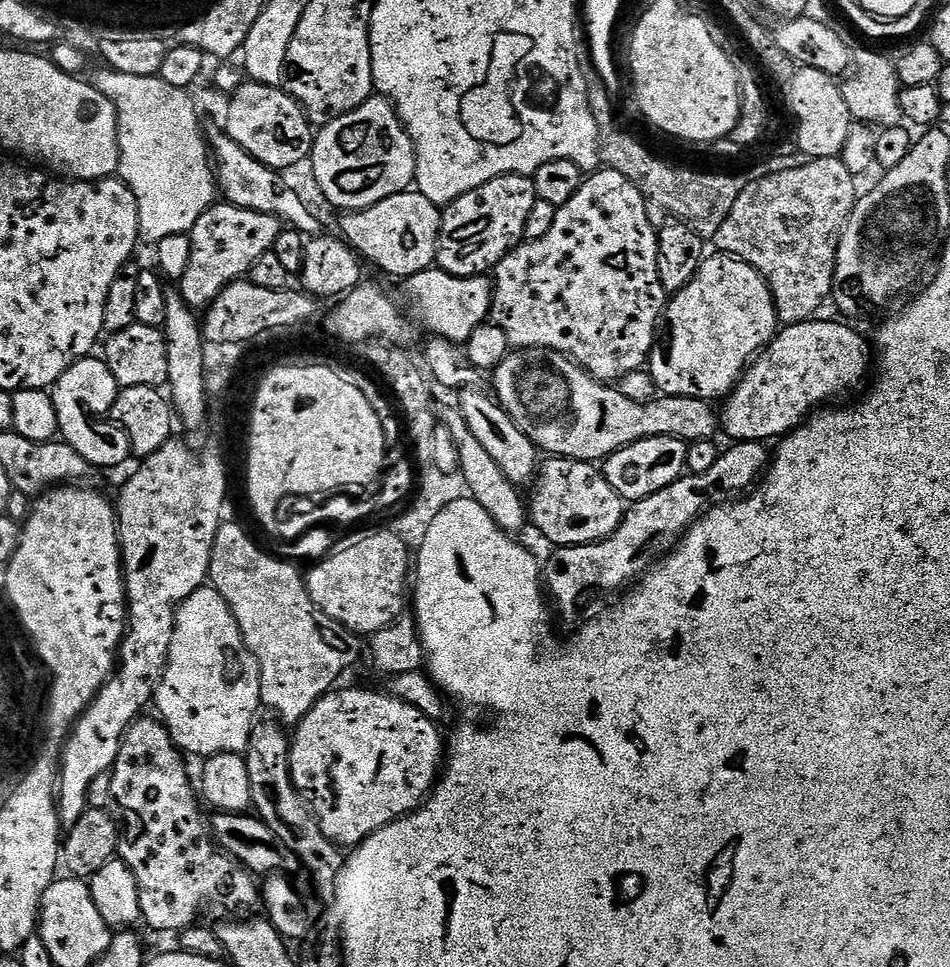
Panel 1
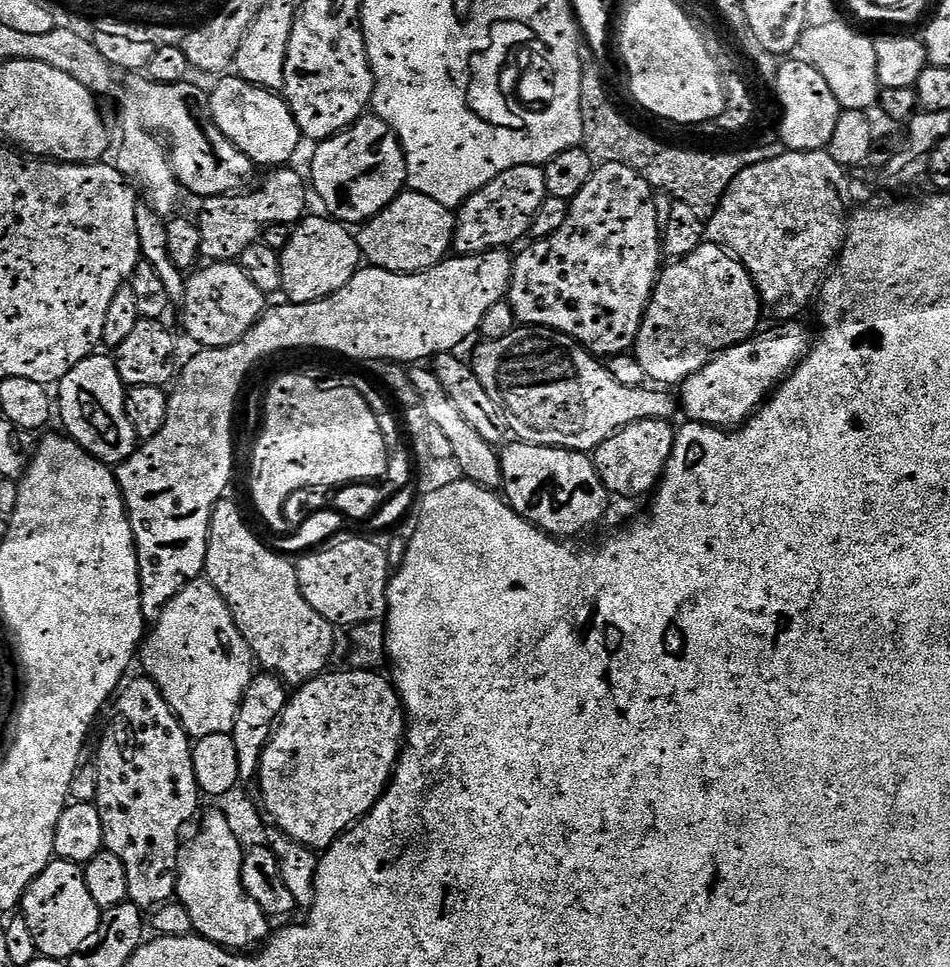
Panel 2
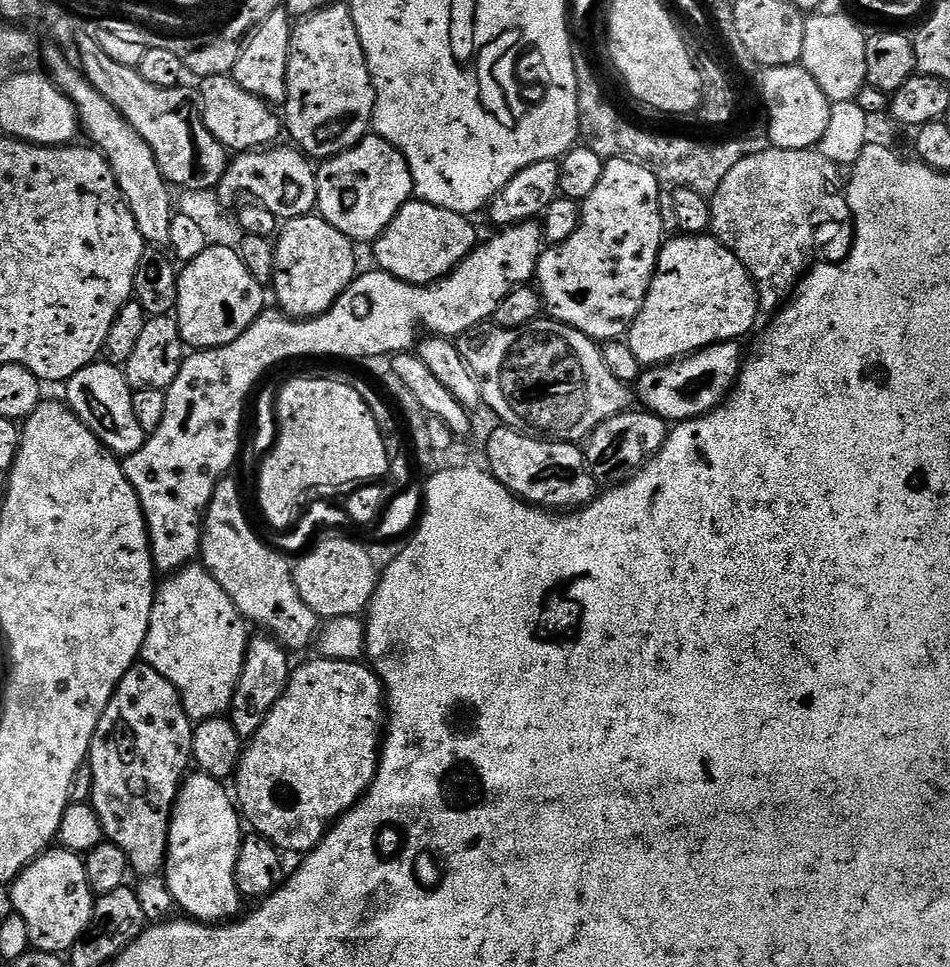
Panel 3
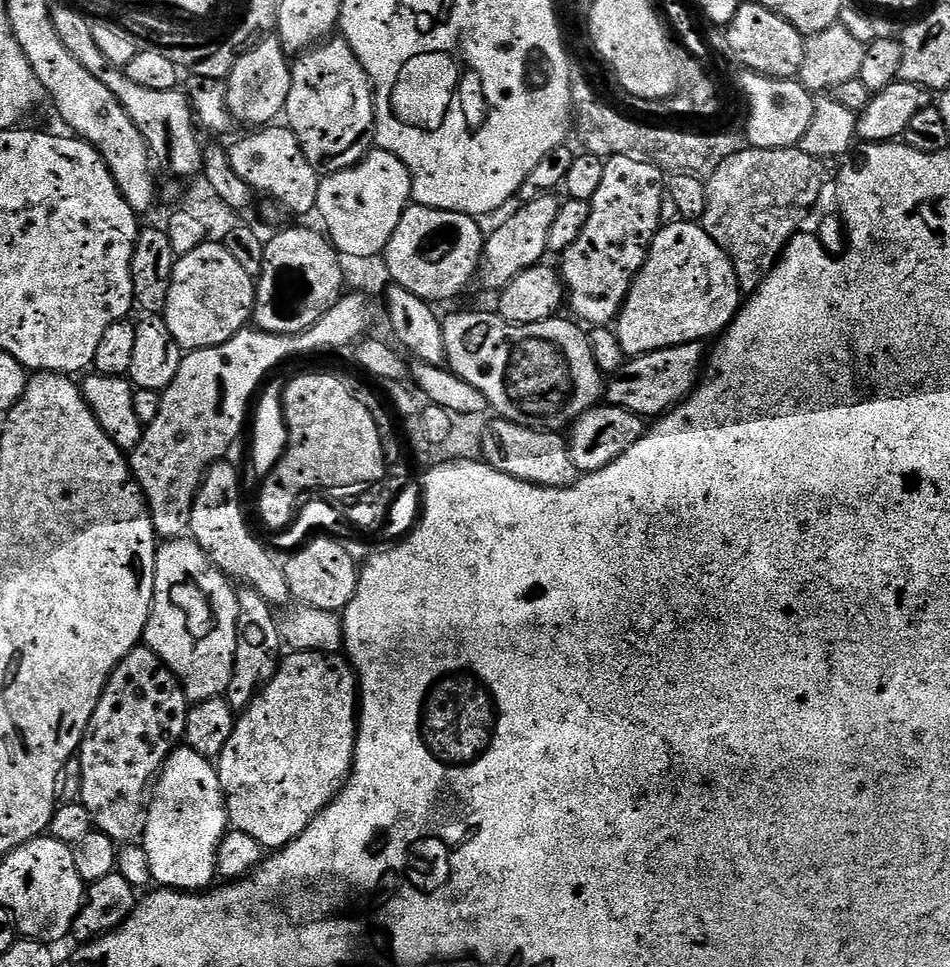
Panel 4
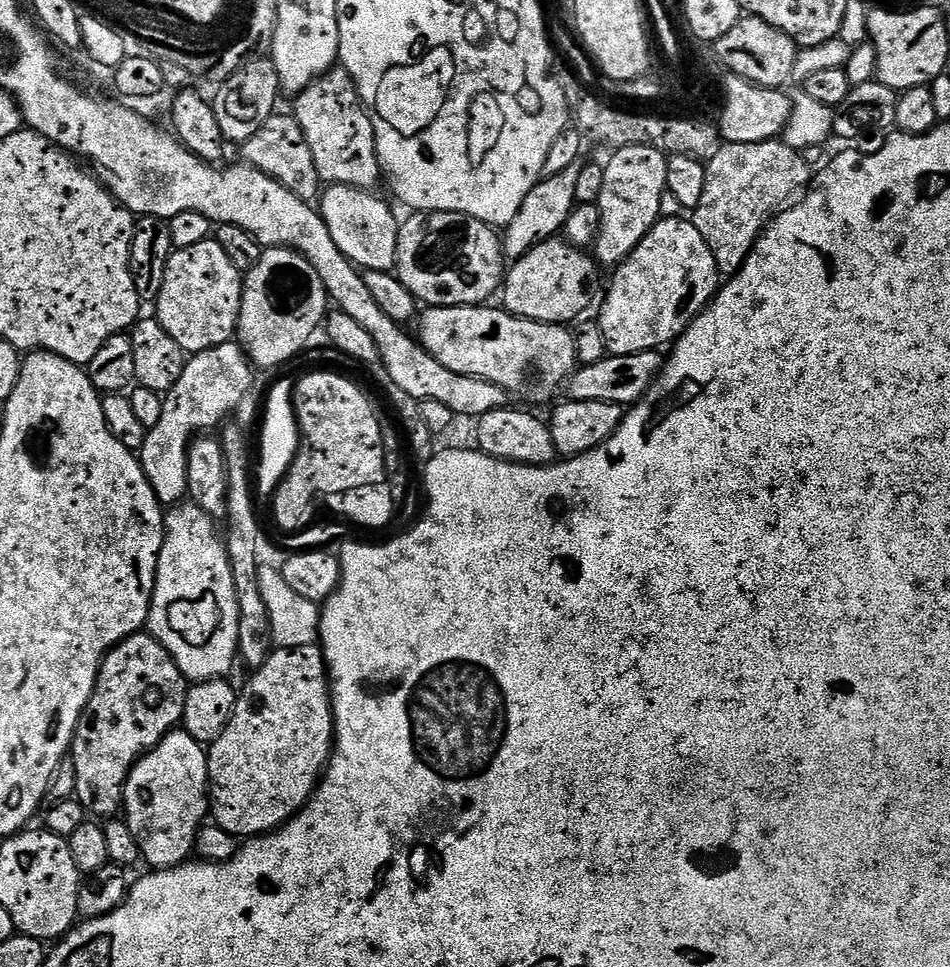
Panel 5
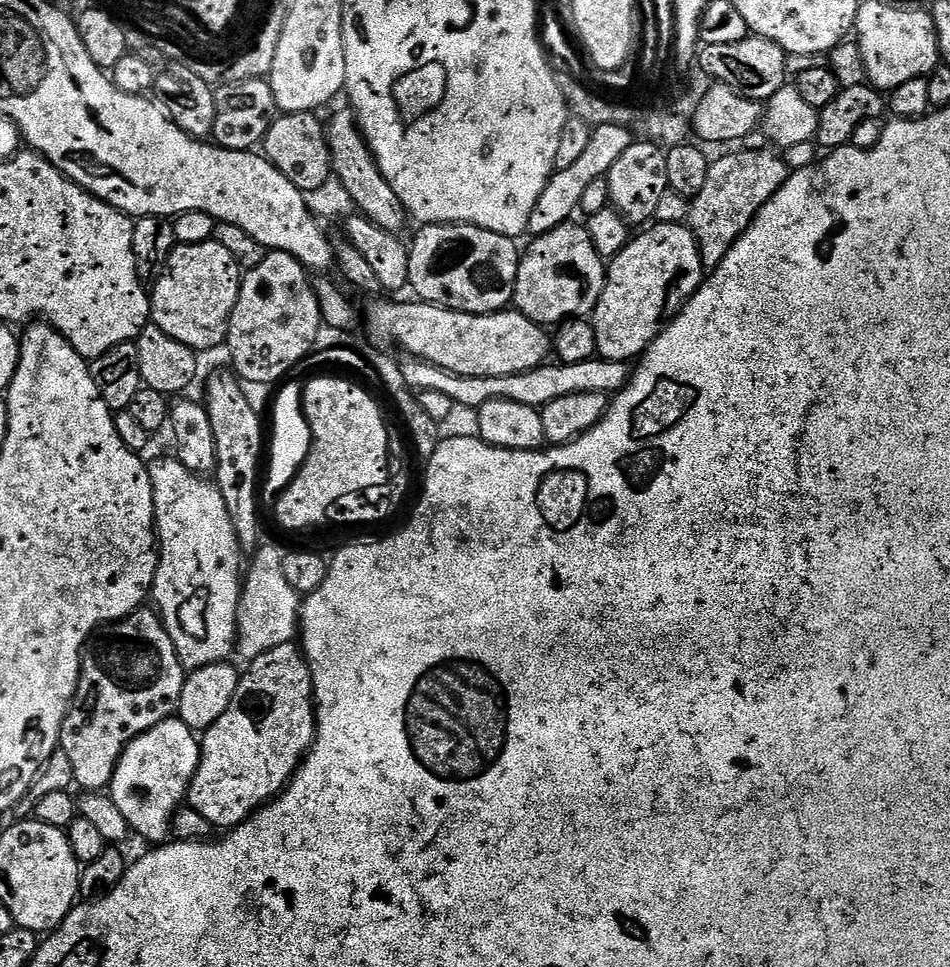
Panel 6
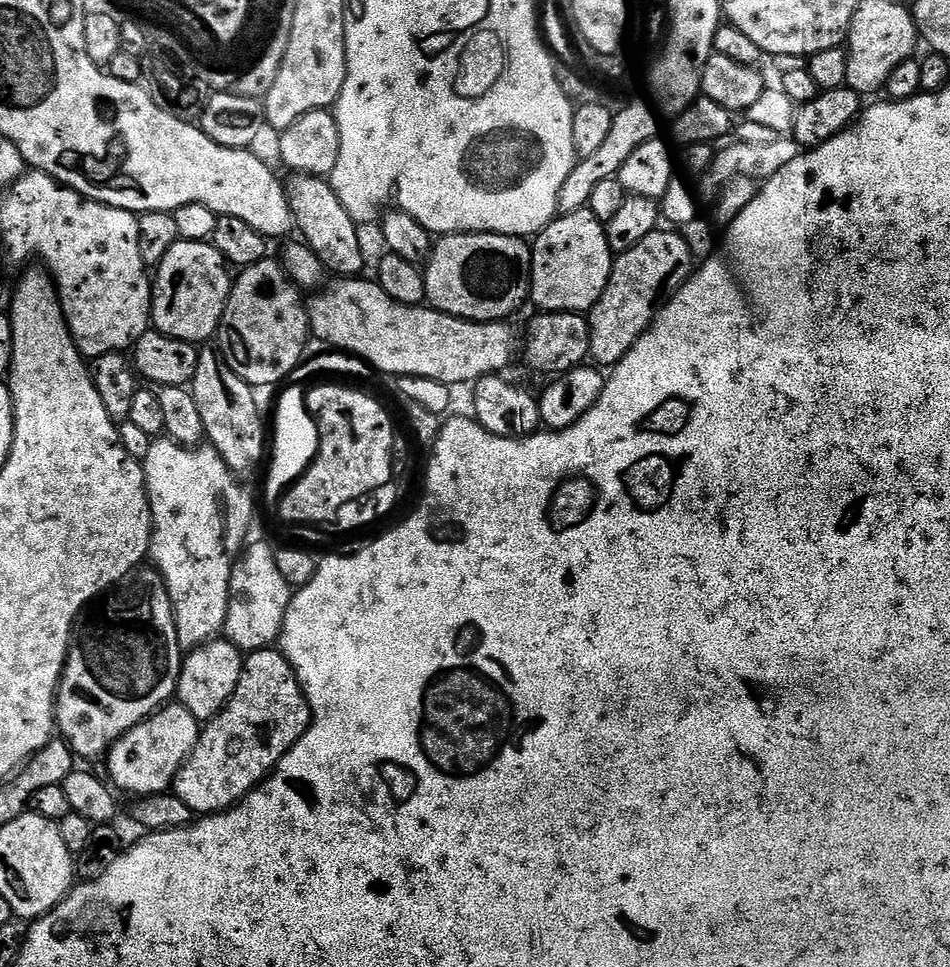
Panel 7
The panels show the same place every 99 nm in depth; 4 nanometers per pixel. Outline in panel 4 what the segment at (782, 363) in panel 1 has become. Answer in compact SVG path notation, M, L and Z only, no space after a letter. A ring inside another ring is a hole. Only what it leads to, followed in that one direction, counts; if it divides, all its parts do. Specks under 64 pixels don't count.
M700 342L679 344L631 357L607 381L607 403L613 404L616 408L625 408L636 416L645 418L659 418L664 413L672 411L691 394L701 379L702 369L706 364L704 347L705 345Z

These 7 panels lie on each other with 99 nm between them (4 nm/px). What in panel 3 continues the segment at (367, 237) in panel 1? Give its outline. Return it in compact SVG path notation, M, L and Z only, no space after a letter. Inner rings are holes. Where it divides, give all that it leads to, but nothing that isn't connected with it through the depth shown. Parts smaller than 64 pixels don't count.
M413 198L402 206L402 210L398 210L398 214L394 214L390 226L386 226L386 230L371 245L372 252L376 255L375 267L407 284L435 284L437 280L453 272L476 247L478 237L472 222L469 217L454 210L442 210L442 206Z

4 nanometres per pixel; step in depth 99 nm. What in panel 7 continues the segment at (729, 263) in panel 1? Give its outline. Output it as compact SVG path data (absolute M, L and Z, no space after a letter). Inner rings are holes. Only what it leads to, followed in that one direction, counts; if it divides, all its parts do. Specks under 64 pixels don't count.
M657 230L646 234L646 238L642 238L642 242L638 242L629 252L621 252L615 257L601 294L586 316L587 351L592 360L597 360L593 360L597 365L614 365L632 348L651 323L654 309L661 299L660 291L671 276L676 282L688 278L694 264L692 252L683 235L674 230L668 231L672 232Z

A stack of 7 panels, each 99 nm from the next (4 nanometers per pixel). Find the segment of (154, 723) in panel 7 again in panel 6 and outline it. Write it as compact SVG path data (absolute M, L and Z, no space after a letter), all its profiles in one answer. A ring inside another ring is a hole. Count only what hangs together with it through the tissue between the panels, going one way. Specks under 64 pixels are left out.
M173 718L132 740L120 759L110 785L112 801L122 810L129 829L149 840L149 845L169 843L176 814L187 801L188 788L200 766L201 747L197 733L186 722Z

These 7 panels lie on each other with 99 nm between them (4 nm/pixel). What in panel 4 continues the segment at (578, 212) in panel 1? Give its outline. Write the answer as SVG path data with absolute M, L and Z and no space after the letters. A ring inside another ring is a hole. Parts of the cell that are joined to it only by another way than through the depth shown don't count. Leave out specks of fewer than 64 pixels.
M609 156L604 160L602 182L590 201L590 218L578 242L559 257L566 304L572 307L571 315L577 321L588 326L608 326L620 315L630 286L648 257L648 247L662 227L660 215L665 197L665 173L649 160L638 156Z

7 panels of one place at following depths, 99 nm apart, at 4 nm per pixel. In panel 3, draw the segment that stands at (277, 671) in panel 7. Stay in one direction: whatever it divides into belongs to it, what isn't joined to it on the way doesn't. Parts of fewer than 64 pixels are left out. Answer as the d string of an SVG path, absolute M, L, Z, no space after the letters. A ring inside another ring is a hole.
M315 658L309 664L304 664L295 669L292 677L288 679L286 690L282 694L282 698L278 698L278 702L274 706L274 710L270 710L270 714L266 718L266 722L262 722L262 726L247 741L246 747L243 749L240 757L240 765L236 768L234 777L234 800L238 805L238 811L246 821L253 833L257 836L265 836L275 848L279 848L281 853L300 852L299 854L307 854L313 848L319 846L324 835L328 833L329 828L345 816L347 812L362 799L364 793L368 791L369 786L374 782L376 777L376 768L380 765L380 750L382 747L382 709L386 704L386 697L380 682L380 677L372 671L367 663L351 660L350 662L342 662L341 660L326 660L323 658Z

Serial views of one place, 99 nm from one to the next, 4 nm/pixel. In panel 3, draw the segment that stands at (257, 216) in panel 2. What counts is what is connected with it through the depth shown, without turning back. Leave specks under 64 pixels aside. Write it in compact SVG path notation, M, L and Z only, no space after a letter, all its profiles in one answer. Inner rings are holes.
M269 146L251 152L235 153L227 161L223 177L223 187L232 192L245 192L257 204L274 214L280 222L293 220L299 216L310 216L317 211L316 174L313 161L299 148Z

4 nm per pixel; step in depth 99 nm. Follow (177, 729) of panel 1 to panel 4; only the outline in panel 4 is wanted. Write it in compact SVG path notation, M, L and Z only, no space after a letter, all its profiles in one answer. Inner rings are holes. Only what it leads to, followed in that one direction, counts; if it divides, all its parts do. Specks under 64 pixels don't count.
M181 538L161 543L156 550L156 577L154 578L154 602L143 643L177 678L189 701L214 700L223 697L230 686L230 674L234 674L234 654L238 638L237 589L227 576L212 565L210 558L191 538Z

